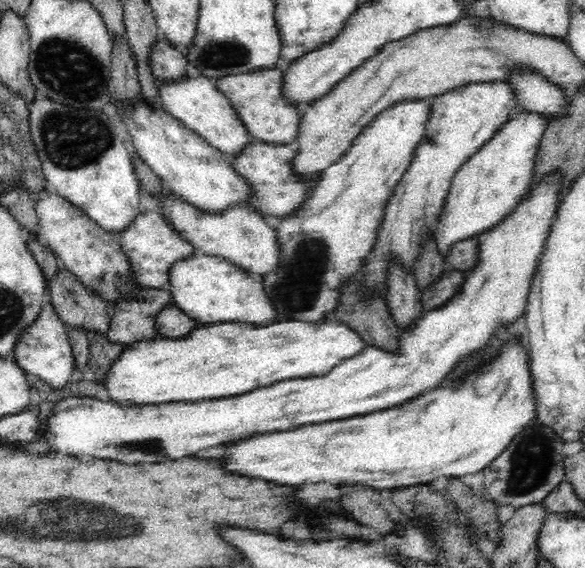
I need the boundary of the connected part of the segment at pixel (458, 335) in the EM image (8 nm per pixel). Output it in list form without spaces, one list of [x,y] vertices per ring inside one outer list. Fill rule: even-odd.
[[[557,171],[549,173],[548,177],[545,177],[541,184],[535,186],[533,192],[530,192],[529,190],[525,196],[520,199],[519,204],[507,216],[505,216],[497,226],[491,227],[488,231],[475,236],[478,242],[479,260],[477,260],[477,264],[467,272],[467,278],[465,278],[465,284],[463,284],[463,287],[461,287],[460,291],[455,294],[451,300],[448,300],[447,303],[442,304],[440,307],[433,310],[425,310],[424,315],[421,316],[421,318],[417,320],[407,332],[399,328],[397,346],[394,351],[387,351],[381,349],[381,347],[366,346],[361,352],[355,354],[355,356],[346,357],[345,360],[341,360],[339,364],[334,365],[329,372],[323,373],[321,376],[309,376],[305,378],[285,380],[268,387],[256,388],[244,395],[237,395],[225,399],[209,399],[197,401],[195,403],[167,403],[161,406],[123,407],[110,401],[106,403],[96,397],[69,396],[61,400],[61,402],[53,408],[51,416],[47,418],[45,424],[47,428],[43,431],[43,436],[46,438],[44,446],[53,449],[56,452],[77,452],[77,456],[93,456],[93,458],[105,458],[105,460],[125,460],[125,464],[143,464],[143,462],[147,462],[147,464],[159,464],[161,460],[167,460],[167,458],[169,458],[169,460],[179,460],[179,458],[183,458],[183,456],[187,458],[187,456],[193,456],[193,454],[197,454],[197,452],[201,452],[201,450],[205,450],[205,448],[213,448],[213,446],[221,444],[224,445],[229,441],[234,441],[239,437],[252,435],[253,433],[277,432],[279,429],[295,429],[305,424],[319,424],[322,421],[343,420],[351,416],[367,415],[371,414],[371,412],[377,412],[377,410],[382,411],[396,407],[397,404],[401,404],[410,398],[414,399],[421,394],[423,390],[433,388],[445,380],[447,374],[453,370],[453,366],[457,364],[459,360],[462,360],[463,357],[469,356],[469,353],[473,352],[474,349],[481,349],[489,338],[493,336],[494,330],[497,329],[499,325],[502,325],[503,323],[511,323],[518,317],[524,316],[525,304],[528,302],[527,298],[531,282],[534,279],[537,265],[544,252],[546,239],[551,232],[555,213],[558,211],[559,202],[561,201],[560,196],[558,196],[559,180],[563,180],[563,175],[561,175],[561,173],[557,173]]]

